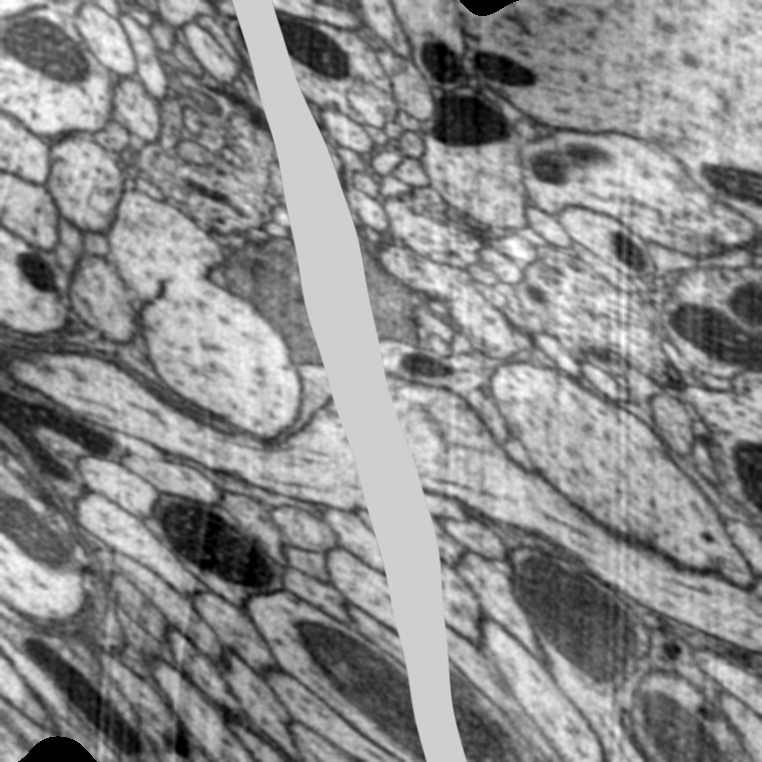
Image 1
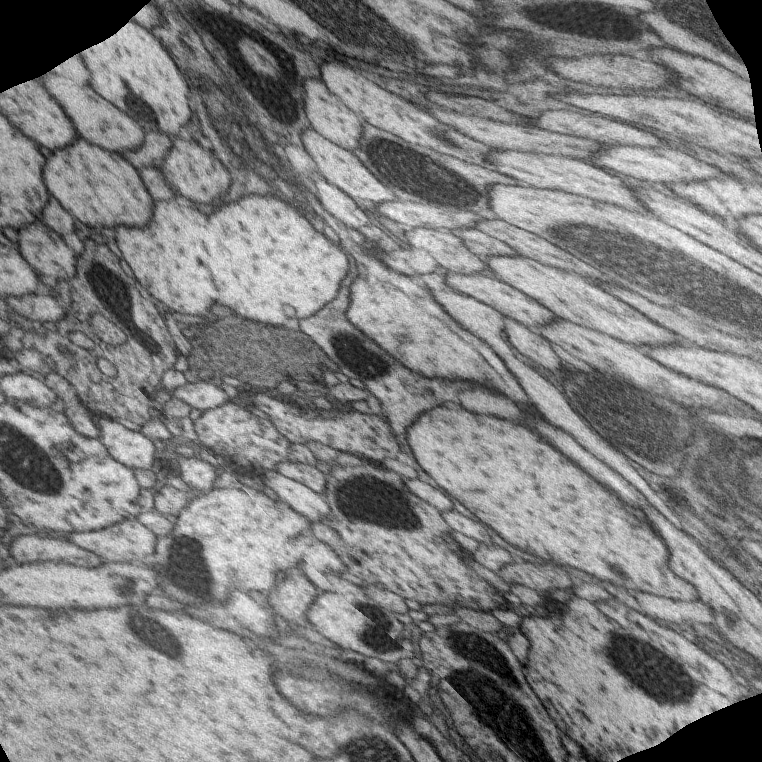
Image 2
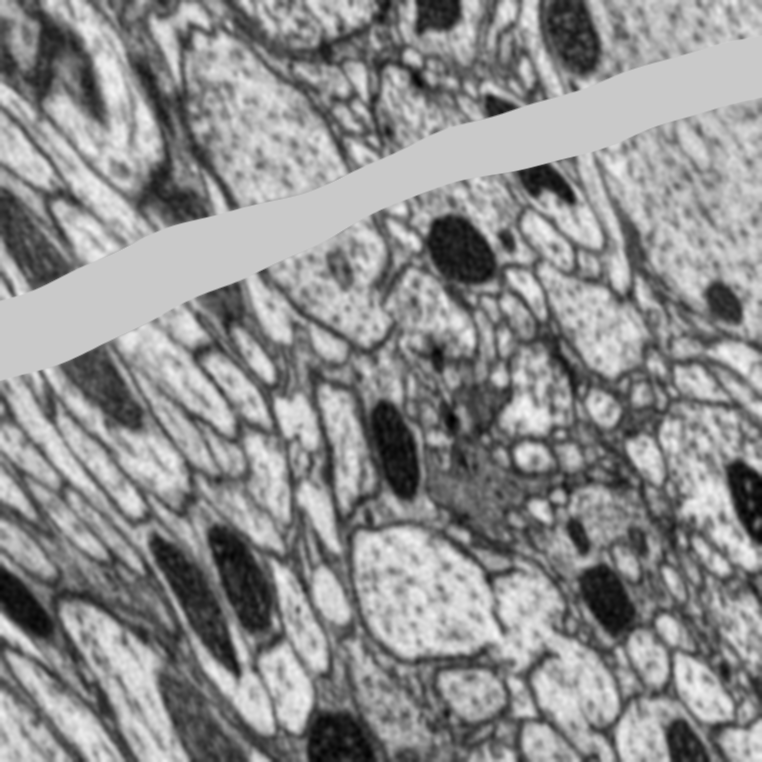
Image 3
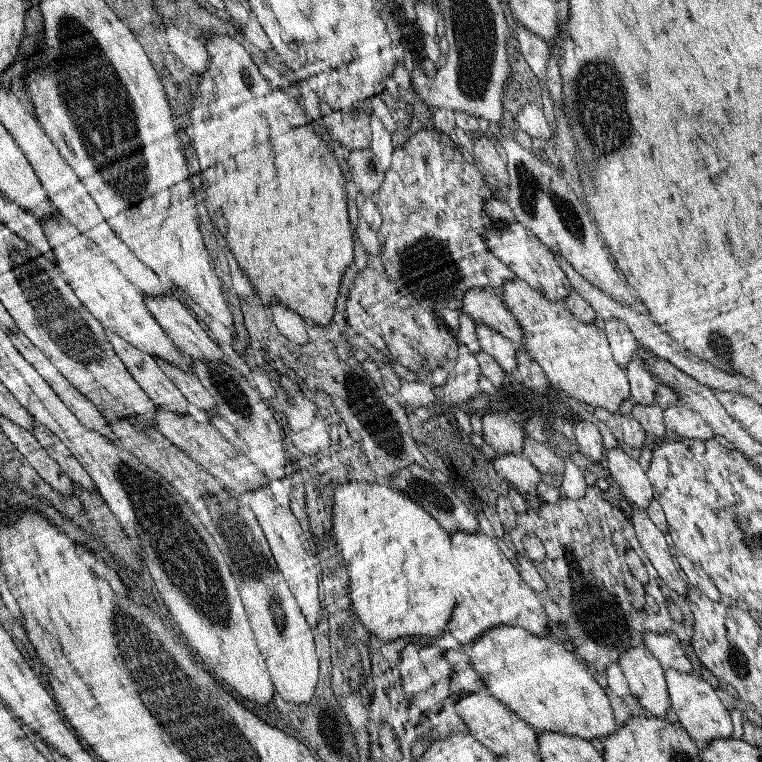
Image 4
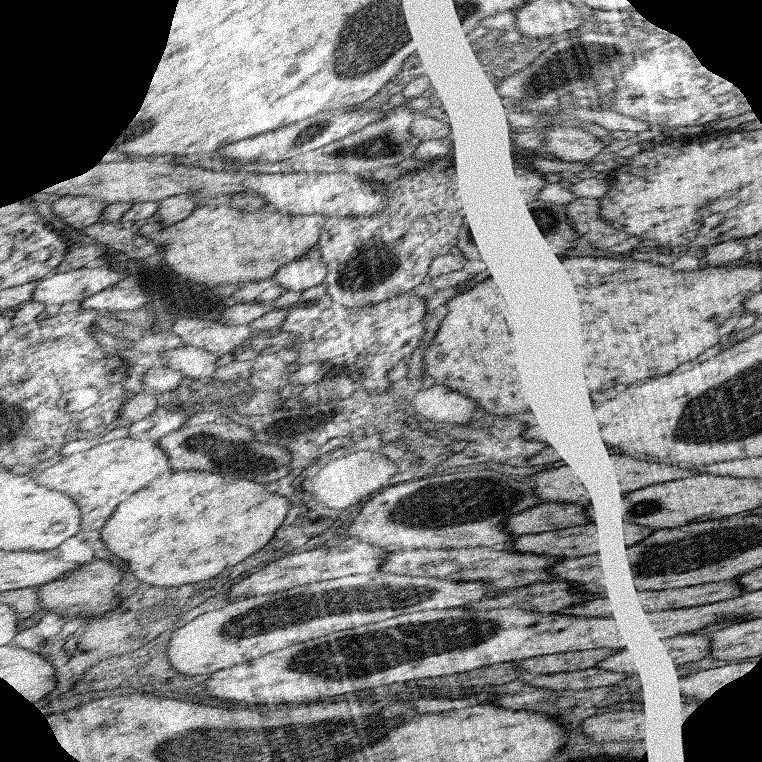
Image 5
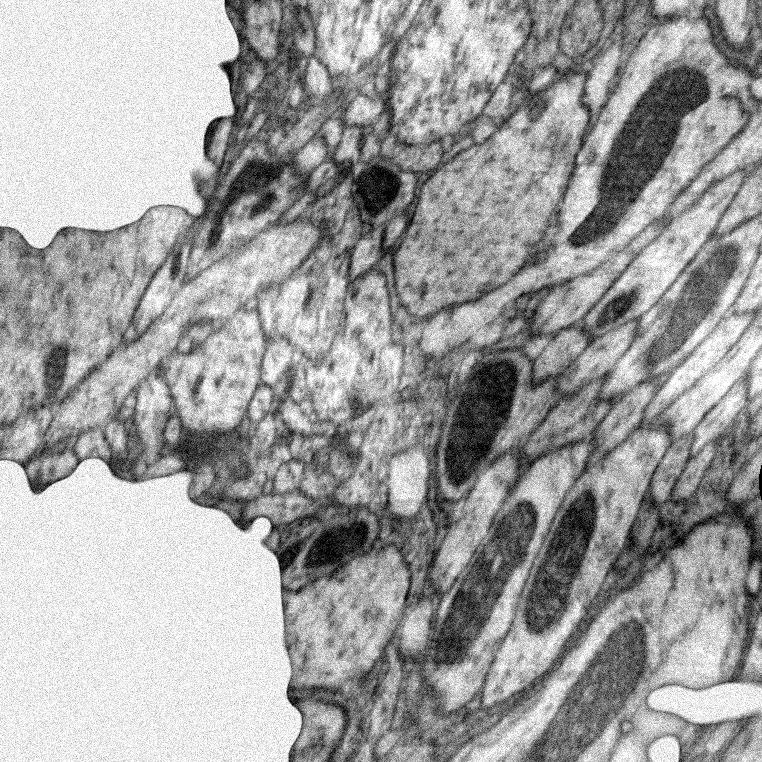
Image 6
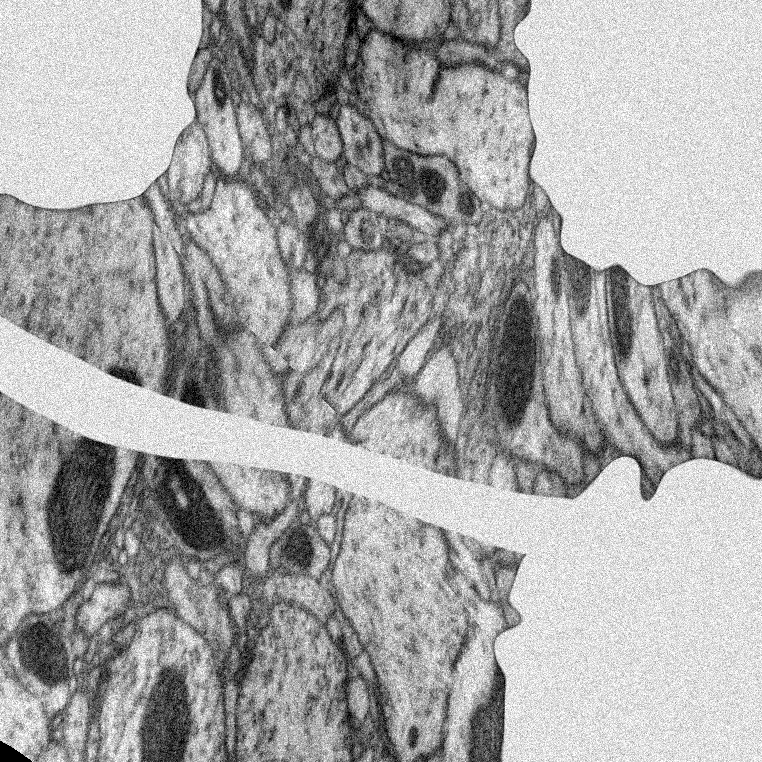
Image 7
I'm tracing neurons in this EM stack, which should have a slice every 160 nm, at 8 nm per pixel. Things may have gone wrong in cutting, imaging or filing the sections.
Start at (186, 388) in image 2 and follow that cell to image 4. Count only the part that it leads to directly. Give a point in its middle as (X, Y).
(522, 477)

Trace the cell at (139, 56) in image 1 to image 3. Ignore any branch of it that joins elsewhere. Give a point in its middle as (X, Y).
(669, 625)

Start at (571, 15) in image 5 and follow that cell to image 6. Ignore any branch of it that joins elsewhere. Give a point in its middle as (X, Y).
(264, 19)

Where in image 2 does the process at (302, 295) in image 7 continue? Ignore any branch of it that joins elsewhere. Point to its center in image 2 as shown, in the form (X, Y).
(313, 506)

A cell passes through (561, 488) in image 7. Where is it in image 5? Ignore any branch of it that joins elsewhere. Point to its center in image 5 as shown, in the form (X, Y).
(550, 514)

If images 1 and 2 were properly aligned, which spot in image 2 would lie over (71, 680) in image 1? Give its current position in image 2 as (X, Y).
(498, 7)

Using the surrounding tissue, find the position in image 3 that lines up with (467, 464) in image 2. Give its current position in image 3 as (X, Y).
(353, 243)

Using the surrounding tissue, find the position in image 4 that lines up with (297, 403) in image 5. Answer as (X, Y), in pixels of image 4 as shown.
(399, 421)

